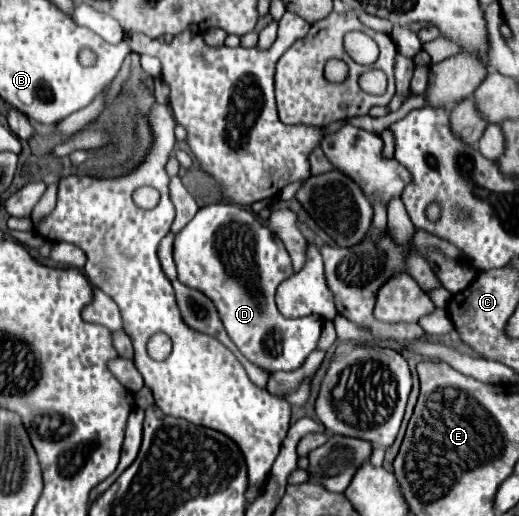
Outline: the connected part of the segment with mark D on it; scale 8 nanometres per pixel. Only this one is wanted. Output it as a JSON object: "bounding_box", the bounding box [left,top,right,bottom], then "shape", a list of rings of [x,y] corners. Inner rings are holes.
{"bounding_box":[174,203,322,373],"shape":[[[234,203],[202,207],[176,235],[174,261],[178,267],[178,281],[202,291],[216,305],[228,337],[254,365],[268,373],[294,371],[316,349],[322,317],[308,315],[286,319],[280,315],[274,295],[276,287],[294,275],[292,259],[280,237],[262,225],[250,209]]]}

